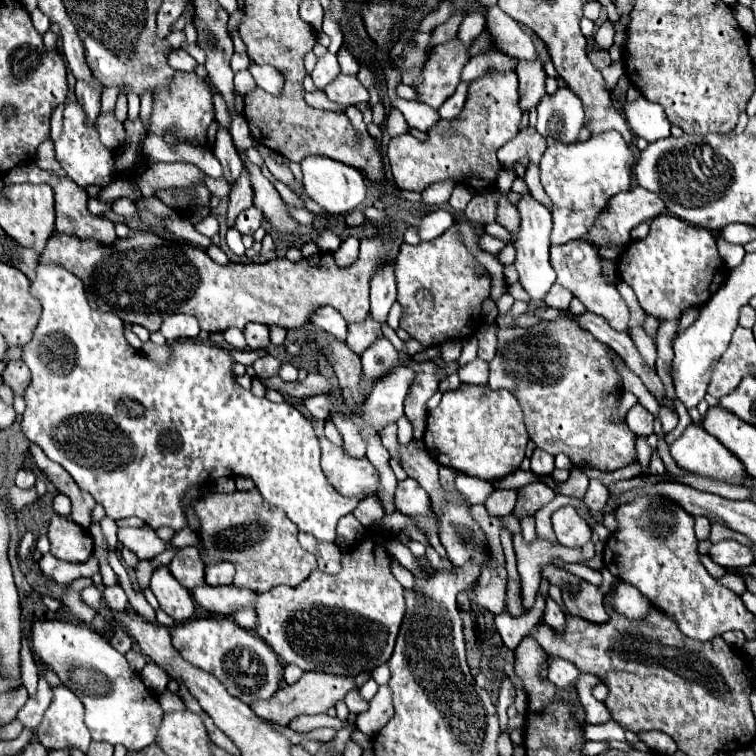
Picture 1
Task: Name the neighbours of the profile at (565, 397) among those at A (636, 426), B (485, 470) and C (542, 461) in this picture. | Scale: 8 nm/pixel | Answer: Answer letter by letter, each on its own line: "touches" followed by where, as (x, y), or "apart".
A: touches (629, 428)
B: touches (518, 403)
C: touches (546, 451)

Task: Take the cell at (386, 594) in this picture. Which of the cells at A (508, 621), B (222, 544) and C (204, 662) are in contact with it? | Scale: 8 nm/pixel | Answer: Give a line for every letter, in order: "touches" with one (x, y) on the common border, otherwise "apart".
A: apart
B: touches (286, 585)
C: touches (268, 645)

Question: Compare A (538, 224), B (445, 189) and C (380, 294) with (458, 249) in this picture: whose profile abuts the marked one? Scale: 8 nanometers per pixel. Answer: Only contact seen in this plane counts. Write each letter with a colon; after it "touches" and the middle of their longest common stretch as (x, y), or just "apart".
A: apart
B: apart
C: touches (395, 281)

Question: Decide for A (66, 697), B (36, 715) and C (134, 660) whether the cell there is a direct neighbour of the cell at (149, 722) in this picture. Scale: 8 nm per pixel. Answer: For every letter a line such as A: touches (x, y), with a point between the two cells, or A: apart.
A: touches (83, 706)
B: touches (41, 662)
C: touches (130, 665)

